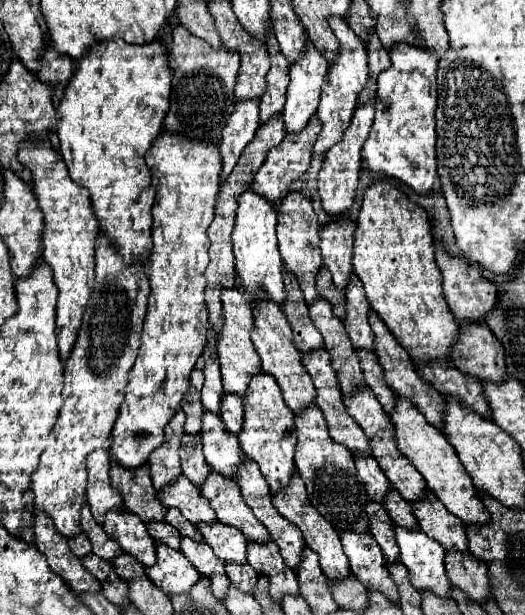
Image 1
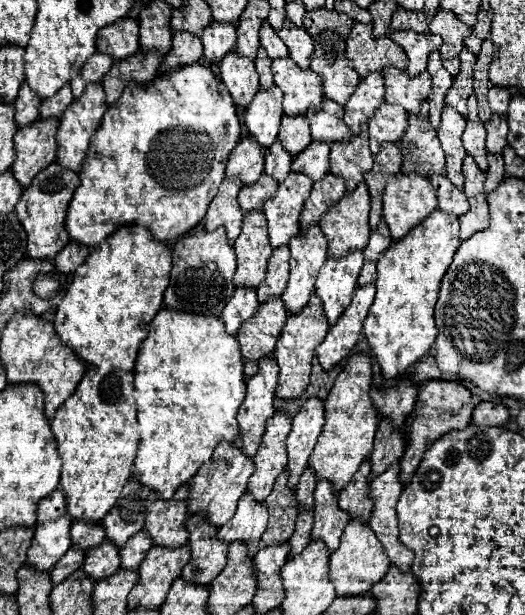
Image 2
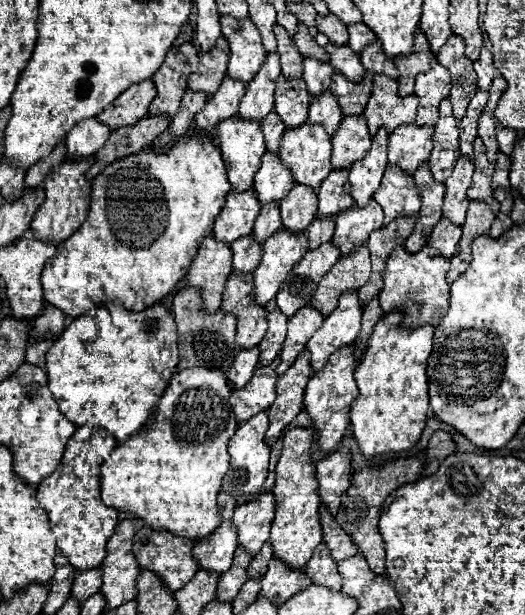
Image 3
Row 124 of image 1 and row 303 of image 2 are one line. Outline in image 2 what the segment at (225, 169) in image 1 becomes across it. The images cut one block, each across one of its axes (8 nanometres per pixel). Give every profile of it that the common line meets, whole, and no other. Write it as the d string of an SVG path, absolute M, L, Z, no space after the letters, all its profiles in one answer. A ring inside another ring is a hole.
M250 286L236 288L234 296L226 302L226 306L222 310L222 320L226 324L226 332L236 334L240 324L246 322L248 318L252 318L256 310L258 310L258 298L254 296L254 288L250 288Z

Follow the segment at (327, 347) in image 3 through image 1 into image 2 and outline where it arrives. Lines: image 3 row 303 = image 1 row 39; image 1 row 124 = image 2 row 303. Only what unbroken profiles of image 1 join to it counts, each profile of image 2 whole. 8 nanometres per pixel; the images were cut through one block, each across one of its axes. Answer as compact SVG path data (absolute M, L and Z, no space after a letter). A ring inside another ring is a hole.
M352 252L342 258L326 258L316 278L316 294L322 298L322 308L330 324L336 324L344 308L352 300L358 272L364 264L362 252Z

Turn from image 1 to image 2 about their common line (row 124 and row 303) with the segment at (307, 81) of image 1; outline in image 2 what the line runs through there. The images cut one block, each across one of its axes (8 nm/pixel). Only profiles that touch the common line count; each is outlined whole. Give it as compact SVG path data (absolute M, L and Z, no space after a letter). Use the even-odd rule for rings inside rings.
M312 224L306 232L300 232L290 240L290 278L282 294L288 312L300 312L306 306L314 290L318 270L328 256L326 244L328 240L318 224Z

